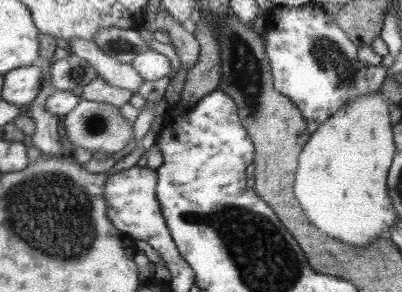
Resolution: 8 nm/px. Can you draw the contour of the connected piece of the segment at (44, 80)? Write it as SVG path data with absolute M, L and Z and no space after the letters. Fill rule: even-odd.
M41 57L41 90L39 95L31 103L30 116L35 120L35 131L33 135L28 138L28 143L37 147L41 151L42 156L48 157L60 157L61 155L61 135L59 135L59 129L61 129L62 118L49 113L44 108L45 100L51 96L51 90L55 90L55 87L51 84L51 66L53 66L53 58L47 59Z

